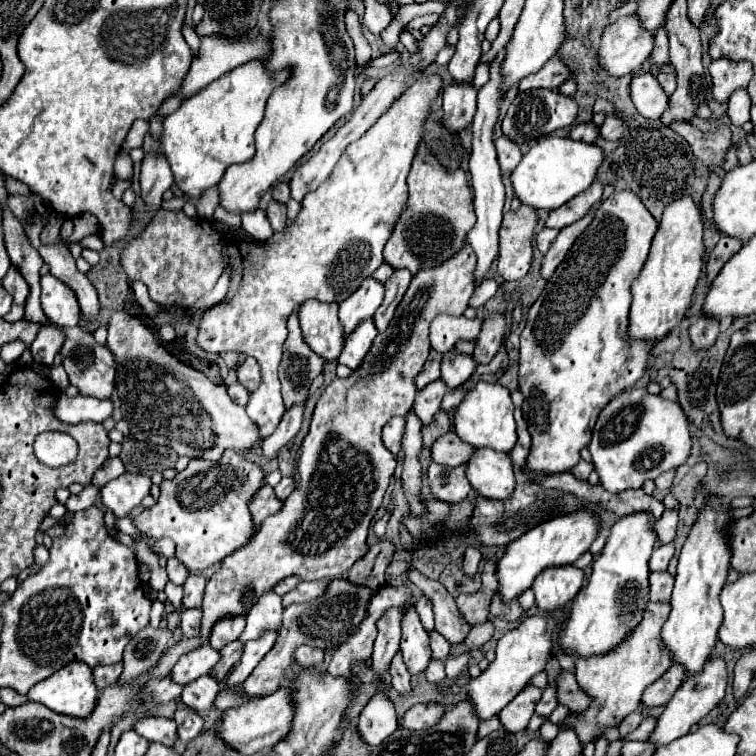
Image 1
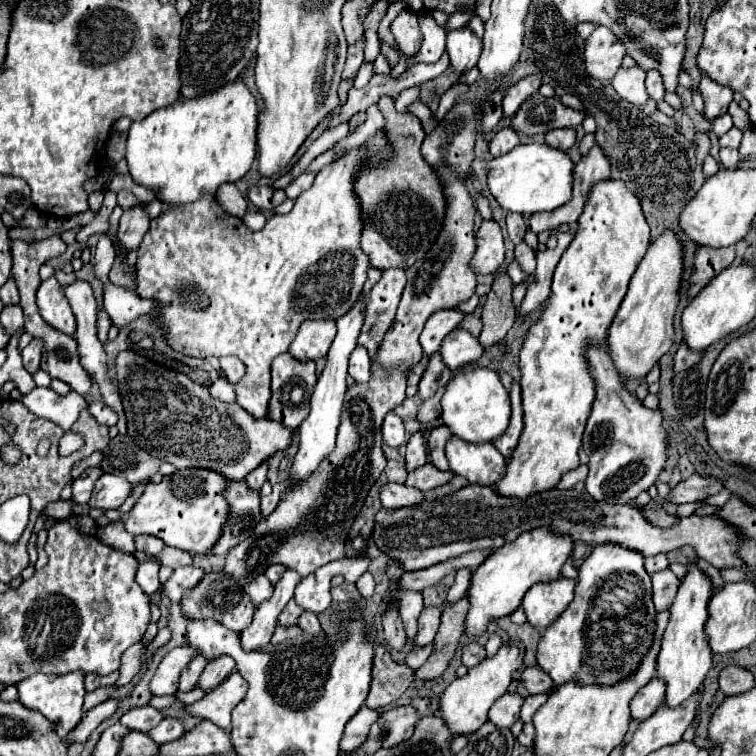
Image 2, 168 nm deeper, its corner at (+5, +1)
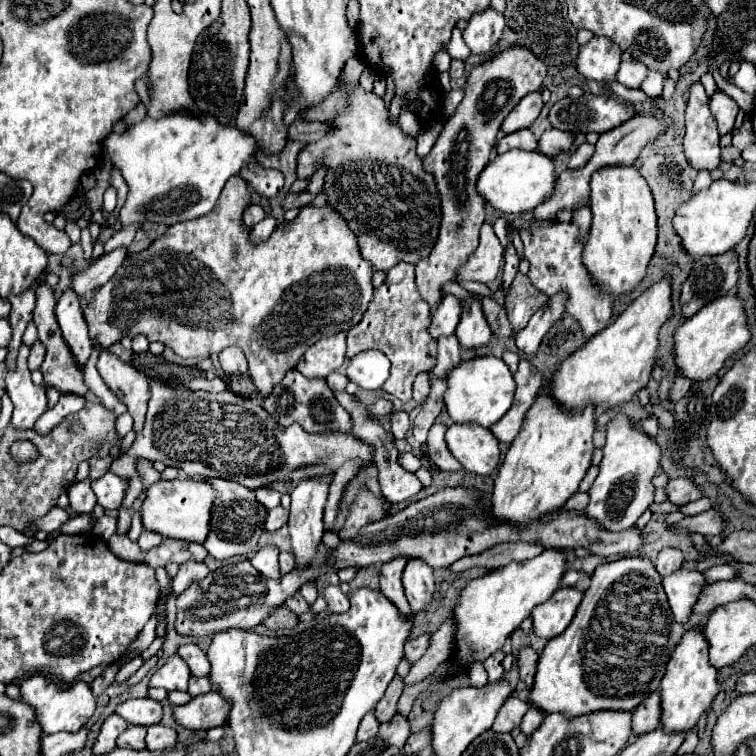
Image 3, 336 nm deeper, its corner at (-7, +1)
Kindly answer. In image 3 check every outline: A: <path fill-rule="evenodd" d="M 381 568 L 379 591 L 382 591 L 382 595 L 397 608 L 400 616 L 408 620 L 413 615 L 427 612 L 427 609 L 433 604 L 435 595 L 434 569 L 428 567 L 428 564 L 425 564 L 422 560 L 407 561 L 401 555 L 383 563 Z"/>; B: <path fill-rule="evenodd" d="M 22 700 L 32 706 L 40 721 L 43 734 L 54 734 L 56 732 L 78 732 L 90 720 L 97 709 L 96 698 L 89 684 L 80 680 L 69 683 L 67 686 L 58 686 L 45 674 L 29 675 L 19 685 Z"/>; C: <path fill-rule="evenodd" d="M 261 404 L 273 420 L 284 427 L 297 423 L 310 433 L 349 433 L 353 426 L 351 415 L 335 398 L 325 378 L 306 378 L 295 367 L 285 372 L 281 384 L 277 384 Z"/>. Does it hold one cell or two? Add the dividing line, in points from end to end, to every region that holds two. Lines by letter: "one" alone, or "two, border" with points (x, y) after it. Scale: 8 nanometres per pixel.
A: two, border (407, 561), (402, 570), (401, 583), (405, 598), (413, 614)
B: one
C: one

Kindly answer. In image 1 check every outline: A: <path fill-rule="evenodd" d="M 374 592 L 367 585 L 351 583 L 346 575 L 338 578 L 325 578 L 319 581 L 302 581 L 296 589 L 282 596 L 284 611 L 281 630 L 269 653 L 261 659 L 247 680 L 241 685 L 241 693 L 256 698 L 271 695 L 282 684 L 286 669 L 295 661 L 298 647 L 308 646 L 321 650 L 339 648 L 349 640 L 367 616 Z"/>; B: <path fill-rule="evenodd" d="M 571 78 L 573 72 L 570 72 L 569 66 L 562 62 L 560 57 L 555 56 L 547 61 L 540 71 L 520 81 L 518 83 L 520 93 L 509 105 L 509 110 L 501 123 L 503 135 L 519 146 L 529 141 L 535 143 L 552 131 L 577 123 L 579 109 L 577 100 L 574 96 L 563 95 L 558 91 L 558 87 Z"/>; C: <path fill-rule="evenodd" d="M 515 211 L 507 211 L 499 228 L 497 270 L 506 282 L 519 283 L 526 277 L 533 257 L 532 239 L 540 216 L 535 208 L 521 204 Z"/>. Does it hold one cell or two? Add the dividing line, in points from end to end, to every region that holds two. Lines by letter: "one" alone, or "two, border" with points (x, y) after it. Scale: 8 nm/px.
A: two, border (331, 580), (324, 588), (324, 591), (318, 596), (308, 601), (292, 603), (284, 607)
B: two, border (557, 90), (537, 87), (520, 92)
C: one

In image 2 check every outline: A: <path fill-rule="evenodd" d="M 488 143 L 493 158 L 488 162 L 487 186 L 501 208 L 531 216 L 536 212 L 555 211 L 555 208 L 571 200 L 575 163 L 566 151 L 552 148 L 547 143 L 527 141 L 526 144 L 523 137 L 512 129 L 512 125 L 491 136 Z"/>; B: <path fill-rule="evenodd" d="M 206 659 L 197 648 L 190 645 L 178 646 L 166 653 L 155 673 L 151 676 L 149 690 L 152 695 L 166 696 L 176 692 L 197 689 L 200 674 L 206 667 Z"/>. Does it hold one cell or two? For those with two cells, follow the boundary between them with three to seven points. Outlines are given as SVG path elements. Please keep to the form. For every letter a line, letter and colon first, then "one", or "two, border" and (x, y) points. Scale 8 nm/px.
A: two, border (523, 141), (509, 151), (493, 157)
B: two, border (199, 655), (196, 655), (182, 669), (178, 679), (178, 690)

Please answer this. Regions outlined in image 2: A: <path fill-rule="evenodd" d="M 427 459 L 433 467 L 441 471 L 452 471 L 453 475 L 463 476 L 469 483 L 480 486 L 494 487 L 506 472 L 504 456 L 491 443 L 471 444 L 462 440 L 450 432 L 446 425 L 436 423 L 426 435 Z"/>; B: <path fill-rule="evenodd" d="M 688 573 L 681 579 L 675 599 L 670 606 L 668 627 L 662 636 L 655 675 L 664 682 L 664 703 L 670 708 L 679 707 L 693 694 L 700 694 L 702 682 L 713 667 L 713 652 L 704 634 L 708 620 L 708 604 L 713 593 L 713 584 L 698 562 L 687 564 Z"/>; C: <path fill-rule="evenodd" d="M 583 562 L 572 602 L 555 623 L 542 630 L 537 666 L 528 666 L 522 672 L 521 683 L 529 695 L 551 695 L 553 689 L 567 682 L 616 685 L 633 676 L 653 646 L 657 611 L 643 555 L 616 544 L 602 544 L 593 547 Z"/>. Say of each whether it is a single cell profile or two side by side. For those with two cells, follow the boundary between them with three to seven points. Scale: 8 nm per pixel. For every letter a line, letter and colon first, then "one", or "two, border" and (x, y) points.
A: two, border (453, 435), (446, 441), (444, 446), (444, 455), (450, 470)
B: one
C: two, border (537, 664), (549, 677), (553, 688)

